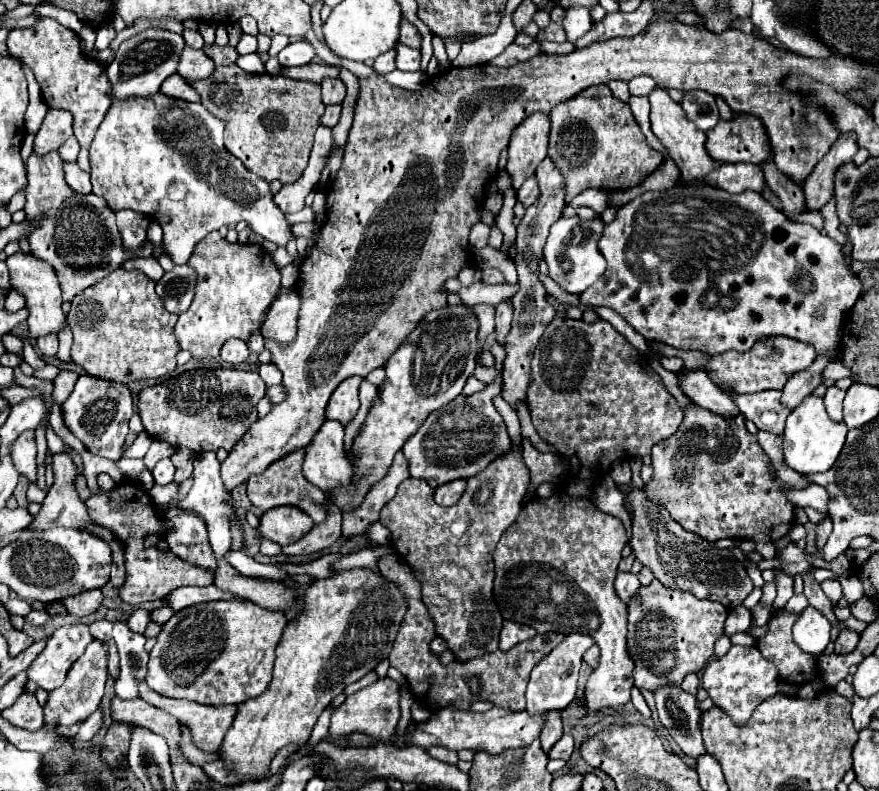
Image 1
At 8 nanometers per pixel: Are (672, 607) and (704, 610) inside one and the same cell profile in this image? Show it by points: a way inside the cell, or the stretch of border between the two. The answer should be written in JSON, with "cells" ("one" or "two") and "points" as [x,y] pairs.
{"cells":"one","points":[[688,615]]}

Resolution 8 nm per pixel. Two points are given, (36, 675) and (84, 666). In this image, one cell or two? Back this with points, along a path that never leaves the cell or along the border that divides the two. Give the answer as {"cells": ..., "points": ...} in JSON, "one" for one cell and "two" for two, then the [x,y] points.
{"cells":"two","points":[[49,693],[63,685],[71,665],[83,655],[85,649],[94,640]]}

